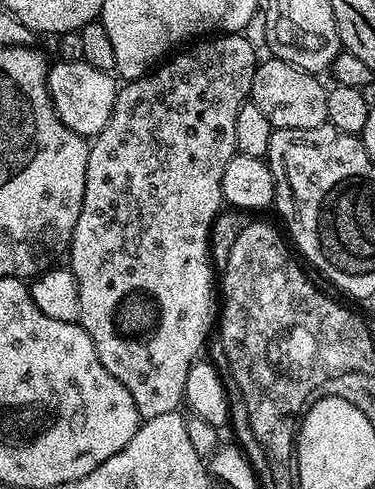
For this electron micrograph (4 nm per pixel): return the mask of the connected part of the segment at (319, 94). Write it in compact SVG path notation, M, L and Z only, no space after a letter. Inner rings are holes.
M267 57L255 68L249 99L261 109L261 113L265 113L265 117L269 117L272 128L317 129L327 123L329 113L328 88L323 87L321 80L319 75L311 75L285 61Z

